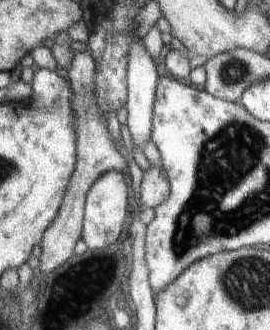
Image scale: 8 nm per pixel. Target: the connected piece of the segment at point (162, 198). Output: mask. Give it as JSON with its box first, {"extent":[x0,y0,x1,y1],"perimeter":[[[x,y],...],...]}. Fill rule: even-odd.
{"extent":[138,165,170,209],"perimeter":[[[150,165],[147,170],[143,170],[140,188],[141,198],[138,203],[145,208],[156,209],[169,198],[170,190],[166,172],[161,167]]]}

